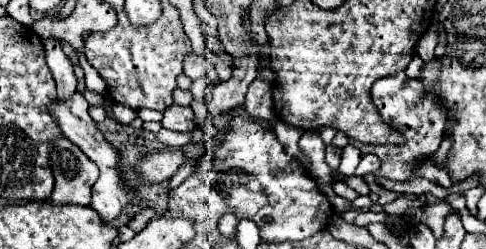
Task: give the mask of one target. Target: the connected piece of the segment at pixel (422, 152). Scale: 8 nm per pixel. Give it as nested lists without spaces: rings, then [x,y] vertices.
[[[396,72],[394,76],[386,76],[382,80],[378,80],[372,86],[372,100],[380,110],[380,116],[396,130],[402,130],[406,136],[406,144],[404,146],[366,146],[356,140],[352,140],[350,144],[360,148],[364,154],[376,154],[380,158],[380,168],[376,174],[368,174],[366,176],[366,184],[370,186],[370,192],[378,196],[378,202],[382,206],[394,202],[396,198],[400,198],[400,192],[388,190],[384,188],[376,178],[390,178],[390,180],[400,180],[400,182],[408,182],[416,176],[416,168],[428,160],[440,146],[440,142],[444,140],[444,132],[446,132],[446,124],[448,124],[448,112],[444,108],[444,104],[440,104],[440,100],[436,100],[434,96],[430,96],[422,84],[420,78],[408,78],[404,72]]]

